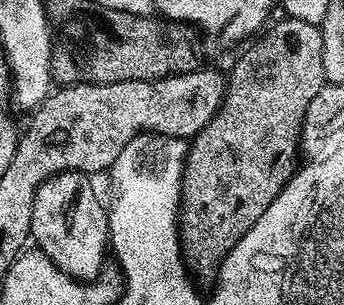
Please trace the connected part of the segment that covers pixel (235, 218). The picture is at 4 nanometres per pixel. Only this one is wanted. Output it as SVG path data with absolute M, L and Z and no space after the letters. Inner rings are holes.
M287 16L281 17L281 19L281 22L274 23L275 21L273 21L271 25L251 43L253 46L233 64L232 71L227 71L222 104L210 122L196 134L195 138L191 139L188 154L184 158L184 175L180 181L180 221L178 223L180 227L180 253L184 259L185 267L187 267L197 279L209 278L209 280L212 280L217 277L221 260L231 252L234 248L234 244L238 244L238 240L242 240L244 233L255 224L258 220L258 216L262 216L262 212L266 212L266 208L270 208L272 201L280 195L281 188L292 179L294 173L293 167L297 165L296 146L298 150L298 147L301 145L300 128L304 124L306 108L310 108L310 100L314 96L318 96L318 92L326 85L324 69L322 68L324 45L322 44L319 25L306 23L303 20L289 18ZM188 234L196 234L196 238L192 238L192 246L196 246L196 258L192 258L192 254L184 254L188 251Z

